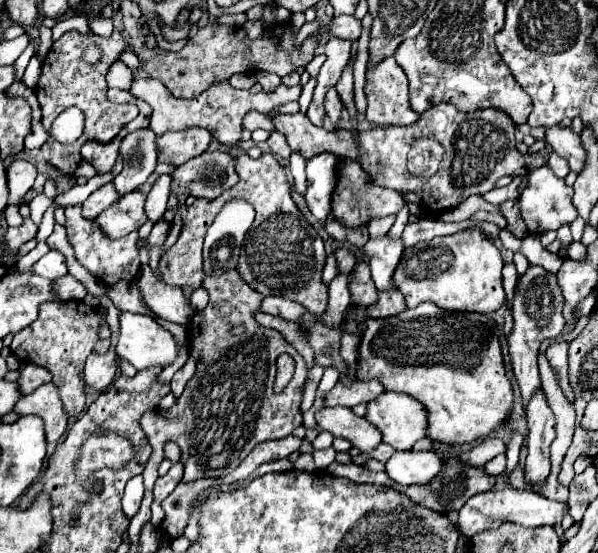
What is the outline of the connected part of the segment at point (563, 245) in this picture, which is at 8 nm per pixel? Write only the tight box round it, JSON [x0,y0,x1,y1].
[556,226,574,258]

